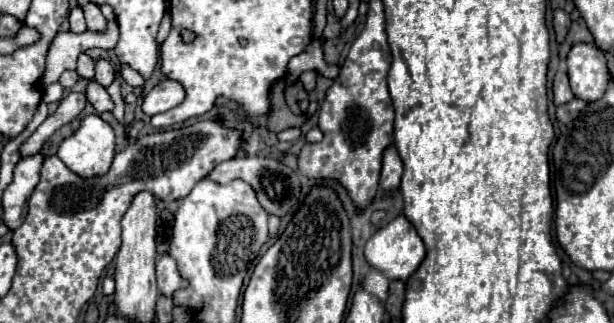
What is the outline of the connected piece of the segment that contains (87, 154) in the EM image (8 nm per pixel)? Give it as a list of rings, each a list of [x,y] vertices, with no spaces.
[[[96,114],[86,116],[80,128],[60,144],[58,158],[80,178],[104,176],[110,170],[110,164],[114,160],[114,130],[100,116]]]

